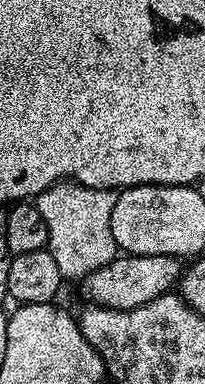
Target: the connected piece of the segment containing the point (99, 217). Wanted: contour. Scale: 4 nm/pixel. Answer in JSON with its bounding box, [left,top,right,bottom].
[34,181,118,279]

